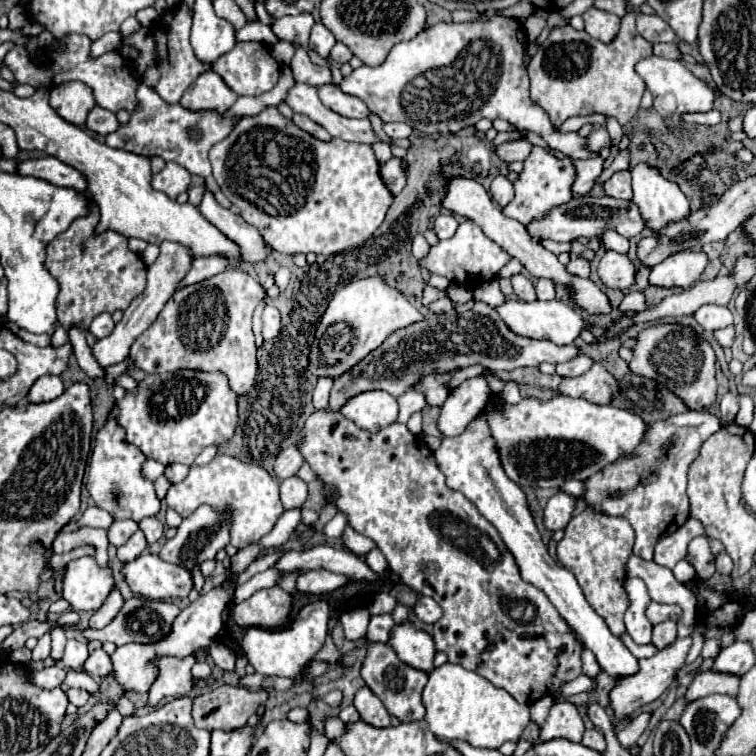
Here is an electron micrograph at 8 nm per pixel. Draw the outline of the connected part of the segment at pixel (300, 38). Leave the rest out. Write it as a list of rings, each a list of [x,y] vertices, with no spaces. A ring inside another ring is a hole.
[[[303,12],[297,16],[283,16],[271,24],[271,30],[279,40],[287,42],[299,42],[301,46],[307,46],[309,42],[309,32],[313,28],[315,20],[311,14]]]

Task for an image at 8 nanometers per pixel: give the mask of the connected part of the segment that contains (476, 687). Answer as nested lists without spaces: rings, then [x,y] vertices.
[[[443,664],[429,674],[429,682],[423,690],[423,706],[427,710],[425,720],[429,730],[439,740],[465,740],[475,748],[499,748],[503,742],[517,742],[523,730],[529,724],[529,706],[519,704],[507,690],[495,688],[487,678],[479,676],[477,672],[465,670],[459,664]]]

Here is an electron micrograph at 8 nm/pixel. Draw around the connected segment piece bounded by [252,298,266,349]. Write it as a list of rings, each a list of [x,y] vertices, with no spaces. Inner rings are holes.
[[[264,298],[257,306],[254,311],[252,318],[252,329],[255,335],[255,342],[257,349],[259,349],[263,344],[263,336],[262,336],[262,313],[266,306],[266,298]]]

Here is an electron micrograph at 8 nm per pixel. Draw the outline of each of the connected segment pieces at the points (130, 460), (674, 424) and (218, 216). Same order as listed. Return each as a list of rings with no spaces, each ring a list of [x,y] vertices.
[[[113,408],[107,424],[97,432],[95,448],[93,448],[91,464],[89,464],[87,490],[89,490],[95,506],[113,514],[115,520],[131,518],[135,522],[141,522],[143,518],[155,516],[161,508],[161,502],[155,496],[153,482],[149,482],[141,476],[141,464],[145,462],[145,454],[141,454],[141,450],[137,450],[137,446],[125,444],[125,430],[121,430],[121,426],[117,426],[115,414],[117,414],[117,410]]]
[[[683,412],[667,420],[651,422],[635,456],[621,456],[585,480],[585,492],[579,496],[589,508],[607,516],[623,516],[635,530],[633,554],[653,560],[653,548],[659,538],[681,528],[689,518],[689,500],[685,494],[687,468],[701,444],[723,426],[711,412]]]
[[[211,192],[203,196],[203,202],[199,206],[201,214],[217,226],[229,240],[233,240],[241,250],[241,262],[265,262],[269,256],[269,246],[263,242],[263,236],[255,226],[249,226],[241,216],[231,214],[223,206],[219,206]]]

